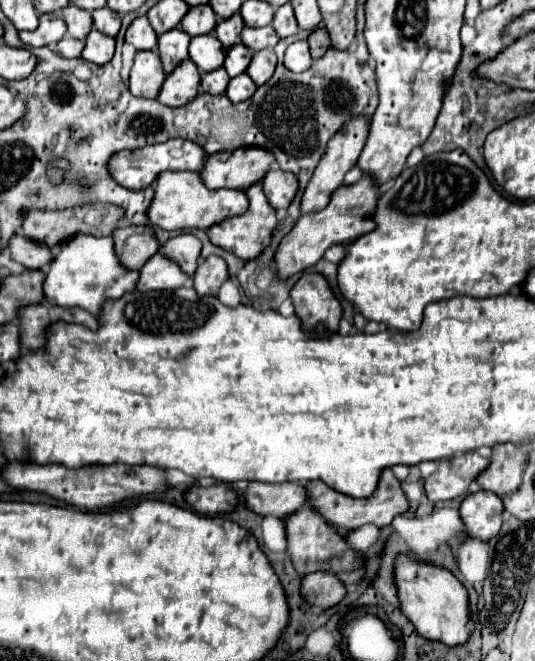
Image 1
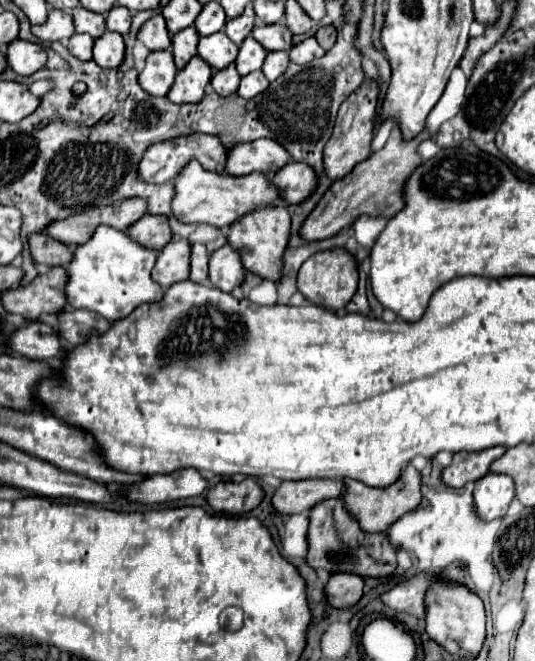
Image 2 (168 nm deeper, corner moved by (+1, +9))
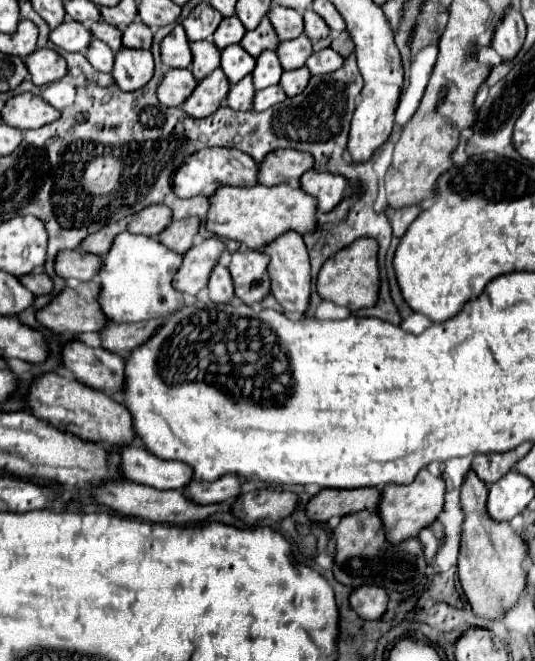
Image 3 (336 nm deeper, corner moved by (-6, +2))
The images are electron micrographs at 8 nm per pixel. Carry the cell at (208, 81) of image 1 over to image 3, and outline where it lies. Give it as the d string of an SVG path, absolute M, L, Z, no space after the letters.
M247 75L243 77L243 81L231 85L227 95L227 105L235 111L249 111L253 107L253 97L255 97L253 81L251 81L251 75Z

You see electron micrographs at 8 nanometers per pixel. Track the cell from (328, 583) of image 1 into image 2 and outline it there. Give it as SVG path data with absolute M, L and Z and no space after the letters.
M336 572L328 578L324 592L330 606L342 608L342 606L356 604L362 598L362 588L364 588L364 580L360 576Z

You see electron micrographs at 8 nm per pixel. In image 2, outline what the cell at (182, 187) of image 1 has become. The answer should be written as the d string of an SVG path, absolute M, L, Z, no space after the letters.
M190 160L174 178L172 216L180 222L204 222L216 228L228 228L244 214L270 206L278 200L278 190L262 174L250 174L244 178L232 178L228 174L216 174L204 170L196 160Z

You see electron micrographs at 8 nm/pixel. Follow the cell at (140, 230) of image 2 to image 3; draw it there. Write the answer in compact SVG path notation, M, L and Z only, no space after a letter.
M187 217L181 221L173 221L161 233L161 243L165 243L169 249L177 253L187 253L193 247L193 239L199 231L199 225L201 225L199 217Z

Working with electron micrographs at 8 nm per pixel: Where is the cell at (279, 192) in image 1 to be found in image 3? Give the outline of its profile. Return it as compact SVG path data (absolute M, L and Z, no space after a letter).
M307 171L301 177L301 189L305 193L311 193L313 197L317 197L319 211L323 211L323 213L333 211L345 199L345 189L347 187L351 187L351 183L343 175Z

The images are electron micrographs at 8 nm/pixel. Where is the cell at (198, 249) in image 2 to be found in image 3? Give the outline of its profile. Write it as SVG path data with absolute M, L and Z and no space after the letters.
M215 265L207 287L209 287L209 297L211 297L211 301L215 301L215 303L231 303L233 297L235 297L231 273L229 273L229 269L223 267L223 265Z

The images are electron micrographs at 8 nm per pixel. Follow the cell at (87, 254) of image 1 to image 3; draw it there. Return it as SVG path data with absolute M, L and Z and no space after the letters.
M121 233L115 237L111 251L103 257L103 269L99 271L103 283L99 303L103 313L111 323L137 323L175 313L183 307L183 293L173 289L171 281L181 261L183 255L173 253L153 237Z

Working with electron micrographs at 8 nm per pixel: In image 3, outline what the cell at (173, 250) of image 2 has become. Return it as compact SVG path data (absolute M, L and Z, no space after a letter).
M217 237L203 239L195 247L191 247L183 257L181 269L175 275L175 281L173 281L175 289L195 297L207 285L209 275L225 249L227 249L225 243Z

